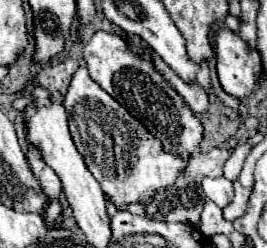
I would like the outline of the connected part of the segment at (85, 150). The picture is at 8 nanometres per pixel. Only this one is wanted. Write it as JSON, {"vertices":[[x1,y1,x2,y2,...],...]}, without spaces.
{"vertices":[[80,65,74,73,64,97,64,109,78,153,116,209,124,209,132,203,150,203,158,191,172,187,188,167,188,159,164,151,162,143,136,117,92,81,86,65]]}

